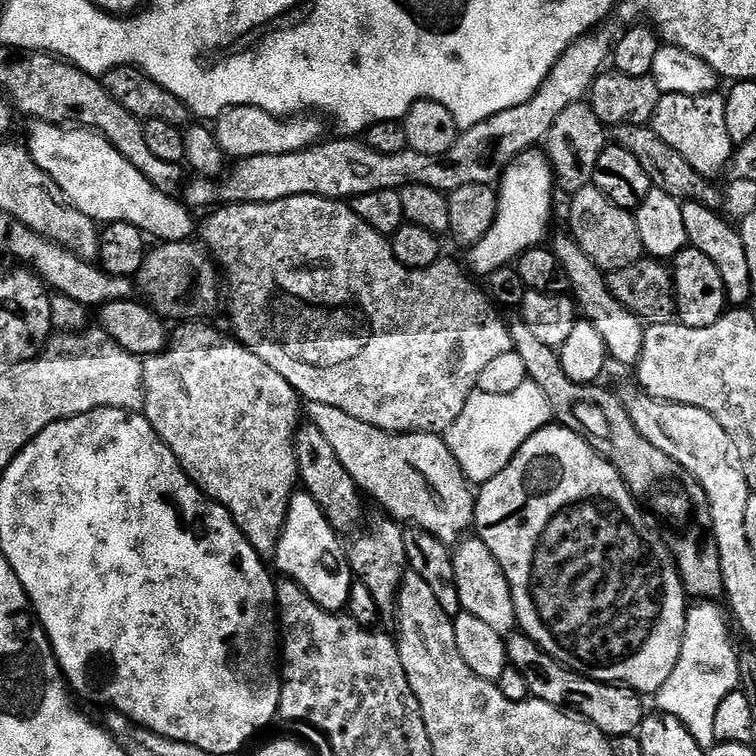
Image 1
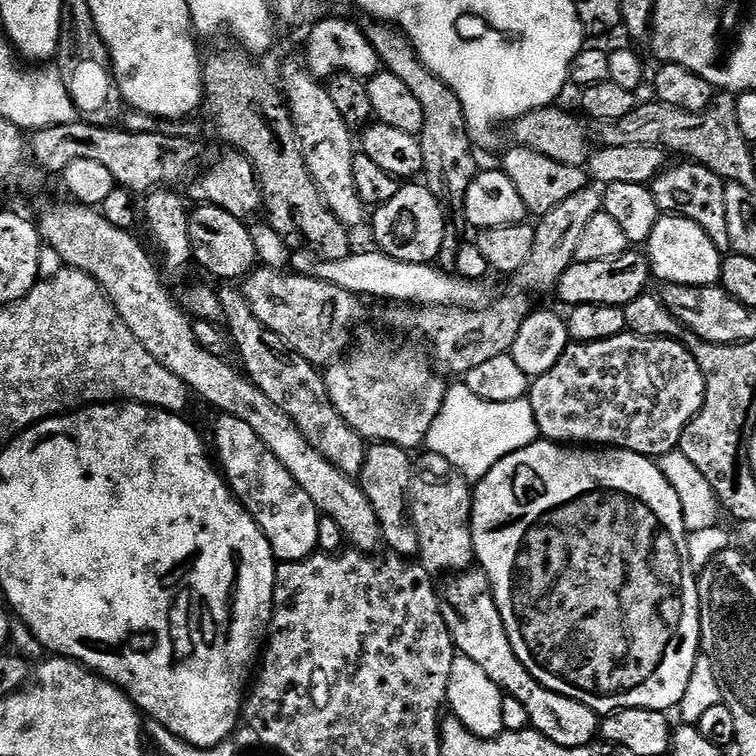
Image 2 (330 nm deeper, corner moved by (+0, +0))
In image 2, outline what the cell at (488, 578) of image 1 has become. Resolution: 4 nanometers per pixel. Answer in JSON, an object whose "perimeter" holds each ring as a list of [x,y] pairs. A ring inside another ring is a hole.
{"perimeter":[[[423,453],[420,462],[414,468],[411,490],[410,508],[412,520],[415,524],[419,540],[419,563],[433,576],[443,574],[455,574],[467,571],[475,563],[475,552],[473,550],[473,536],[471,530],[472,521],[472,488],[469,481],[450,465],[446,458],[432,453]]]}

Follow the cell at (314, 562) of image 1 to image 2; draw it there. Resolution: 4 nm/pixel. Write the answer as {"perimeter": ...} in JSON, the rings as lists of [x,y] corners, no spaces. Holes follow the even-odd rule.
{"perimeter":[[[223,414],[215,418],[215,459],[232,489],[232,495],[252,515],[270,542],[270,550],[276,555],[277,561],[304,560],[313,555],[318,549],[318,522],[322,514],[314,506],[310,494],[306,494],[306,490],[294,482],[290,470],[286,470],[286,466],[274,458],[262,438],[258,438],[258,434],[254,434],[254,430],[250,430],[242,418]]]}

